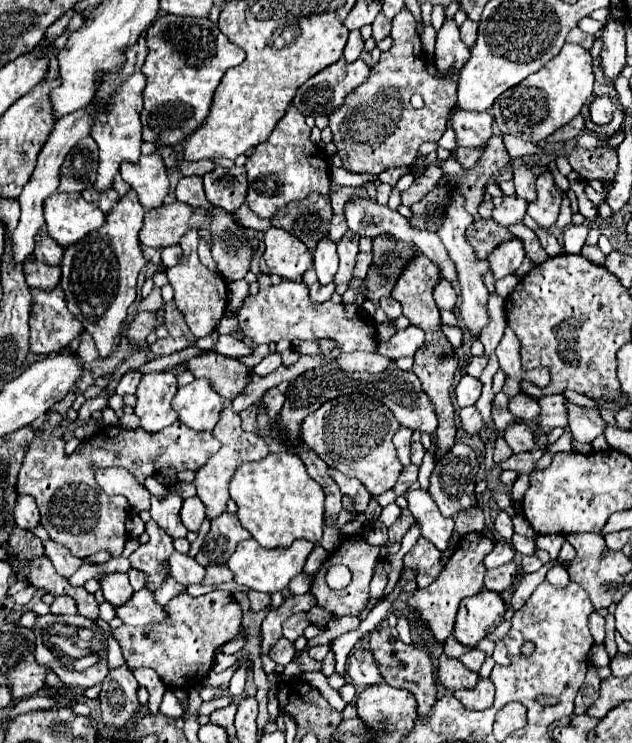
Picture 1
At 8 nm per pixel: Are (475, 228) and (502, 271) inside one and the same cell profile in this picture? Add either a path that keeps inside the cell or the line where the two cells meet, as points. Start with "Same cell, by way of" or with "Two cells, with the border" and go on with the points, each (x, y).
Two cells, with the border (487, 260), (488, 255), (493, 251), (493, 248), (495, 248), (495, 246), (500, 245), (500, 243), (503, 243), (506, 239), (515, 238)

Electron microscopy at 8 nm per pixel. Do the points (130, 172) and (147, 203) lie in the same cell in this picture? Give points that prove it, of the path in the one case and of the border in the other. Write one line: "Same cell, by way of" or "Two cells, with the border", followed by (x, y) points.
Same cell, by way of (153, 190)

